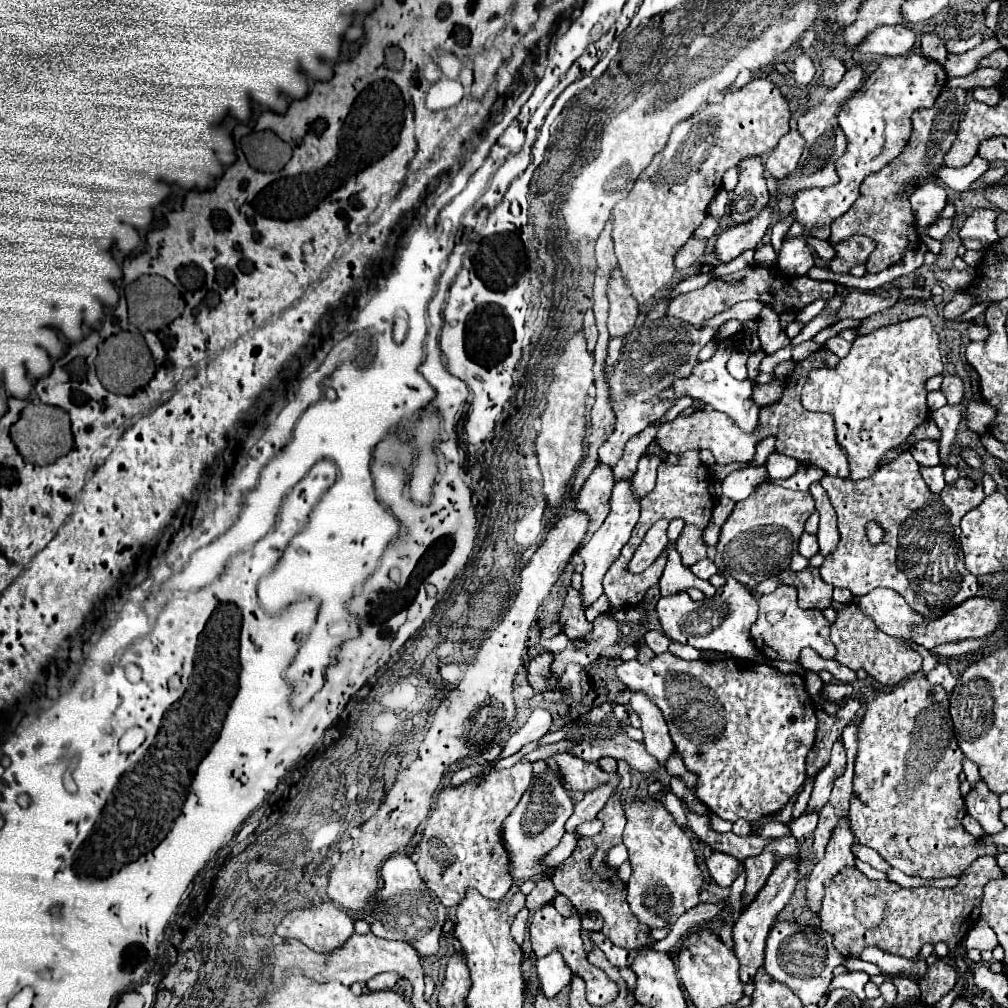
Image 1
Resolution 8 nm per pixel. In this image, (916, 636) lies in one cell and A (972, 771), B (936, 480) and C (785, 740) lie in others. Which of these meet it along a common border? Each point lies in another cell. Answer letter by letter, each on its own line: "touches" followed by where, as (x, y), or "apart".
A: apart
B: apart
C: apart

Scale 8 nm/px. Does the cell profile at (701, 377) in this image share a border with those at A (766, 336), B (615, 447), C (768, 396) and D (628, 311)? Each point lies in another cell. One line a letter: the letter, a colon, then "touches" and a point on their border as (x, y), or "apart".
A: apart
B: touches (671, 385)
C: touches (752, 397)
D: apart

